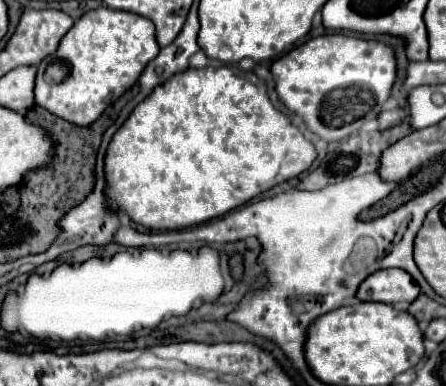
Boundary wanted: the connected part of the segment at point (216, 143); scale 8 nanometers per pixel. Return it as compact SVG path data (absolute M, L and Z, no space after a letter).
M209 65L203 69L187 69L181 75L173 75L173 79L169 79L169 83L163 83L161 87L157 87L157 91L153 91L153 95L149 99L139 103L135 107L135 111L129 115L129 119L123 123L123 127L115 133L115 137L109 145L107 157L105 157L105 173L107 173L107 191L105 193L109 193L113 207L125 209L131 221L145 225L145 227L151 227L151 229L169 229L169 231L183 229L183 227L205 223L213 217L221 217L227 211L241 207L243 203L251 201L253 197L273 189L275 185L301 175L317 159L317 151L315 151L313 143L309 141L309 138L315 139L317 135L307 127L307 123L303 121L303 117L299 113L291 113L287 109L287 105L283 104L287 113L279 111L271 103L269 93L267 93L267 85L263 79L259 79L253 71L241 71L237 65Z

